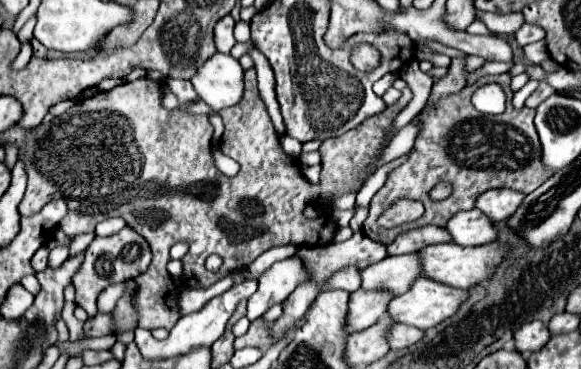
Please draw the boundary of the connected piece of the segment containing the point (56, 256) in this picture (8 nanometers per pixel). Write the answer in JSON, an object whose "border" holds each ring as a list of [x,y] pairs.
{"border":[[[70,238],[68,244],[58,244],[56,248],[50,250],[50,262],[48,262],[48,268],[58,268],[68,256],[70,256],[70,244],[72,244],[74,238]]]}

